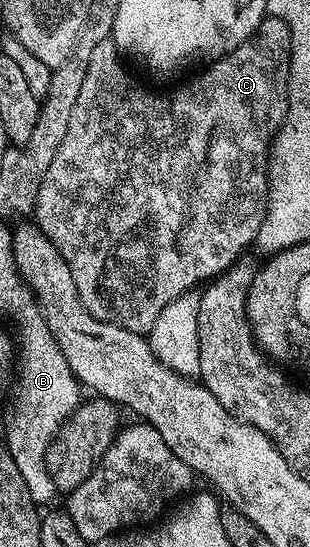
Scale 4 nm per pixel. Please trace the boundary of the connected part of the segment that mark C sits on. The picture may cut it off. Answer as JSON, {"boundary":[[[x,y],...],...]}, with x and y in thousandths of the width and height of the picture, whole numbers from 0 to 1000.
{"boundary":[[[858,29],[794,77],[771,80],[771,88],[758,88],[729,106],[665,119],[623,139],[639,143],[613,141],[600,157],[548,172],[490,172],[442,157],[439,146],[403,130],[390,115],[394,101],[361,69],[332,73],[332,80],[316,80],[303,90],[294,112],[281,117],[281,141],[268,144],[268,161],[242,181],[229,221],[216,225],[216,241],[203,247],[203,263],[190,263],[190,278],[177,278],[165,307],[152,307],[139,336],[126,336],[113,378],[113,411],[152,431],[152,439],[165,439],[165,446],[177,446],[177,453],[190,453],[203,475],[216,475],[216,490],[229,490],[229,512],[242,512],[242,527],[255,527],[255,541],[294,578],[439,611],[468,611],[500,592],[500,585],[513,585],[513,570],[526,570],[552,548],[632,532],[652,519],[735,494],[787,466],[777,463],[800,450],[813,452],[826,444],[829,426],[855,400],[855,384],[868,378],[868,271],[881,265],[894,236],[913,227],[919,207],[932,203],[942,93],[939,51],[926,51],[913,37]]]}

